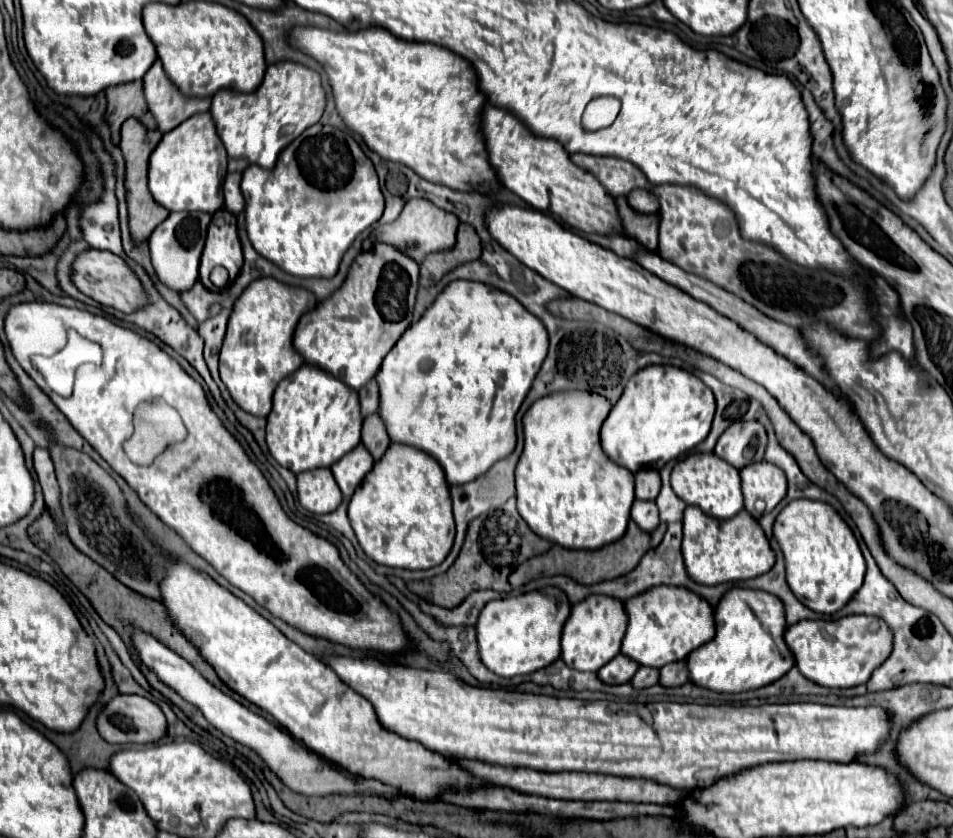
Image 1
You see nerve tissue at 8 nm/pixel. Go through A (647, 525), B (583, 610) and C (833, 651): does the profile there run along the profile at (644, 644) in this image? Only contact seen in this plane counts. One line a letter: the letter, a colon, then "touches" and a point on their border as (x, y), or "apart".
A: apart
B: touches (625, 627)
C: apart

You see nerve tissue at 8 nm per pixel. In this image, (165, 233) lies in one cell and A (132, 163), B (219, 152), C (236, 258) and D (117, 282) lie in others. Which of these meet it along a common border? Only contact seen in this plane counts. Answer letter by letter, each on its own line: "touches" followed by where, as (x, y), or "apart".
A: touches (157, 225)
B: touches (191, 211)
C: touches (203, 247)
D: apart

